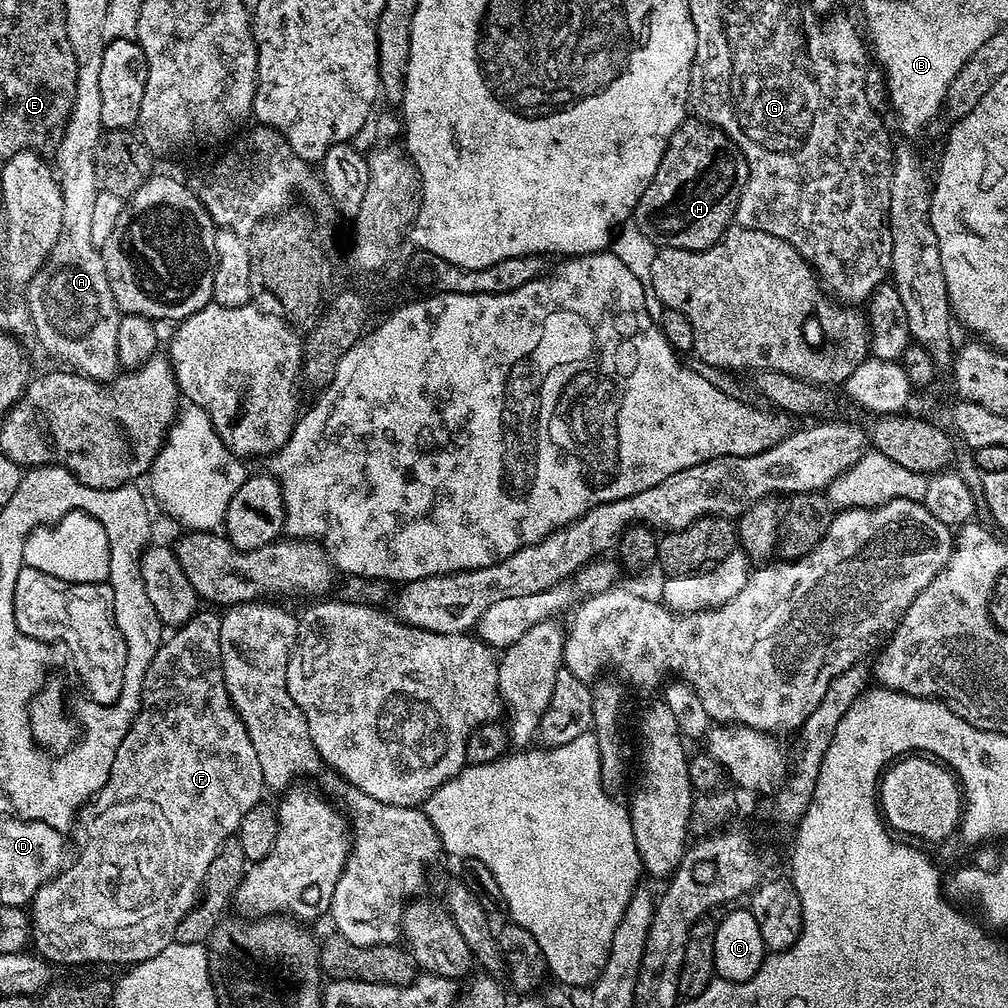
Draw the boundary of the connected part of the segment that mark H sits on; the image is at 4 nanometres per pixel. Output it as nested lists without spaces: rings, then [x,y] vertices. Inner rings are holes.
[[[685,119],[672,135],[668,149],[664,151],[662,162],[654,178],[646,186],[642,198],[636,204],[634,224],[661,248],[681,248],[682,250],[706,250],[724,237],[733,227],[740,192],[748,180],[748,163],[742,150],[722,129],[704,120]]]

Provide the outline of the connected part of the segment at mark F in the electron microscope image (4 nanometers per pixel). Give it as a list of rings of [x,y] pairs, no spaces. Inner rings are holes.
[[[204,610],[197,611],[196,615],[191,616],[184,623],[184,627],[177,628],[171,633],[172,637],[165,639],[161,643],[160,649],[154,654],[154,658],[150,662],[150,666],[146,670],[144,675],[144,685],[140,691],[140,711],[136,713],[134,722],[130,726],[130,730],[126,734],[126,738],[122,738],[122,742],[118,746],[118,750],[114,754],[114,762],[112,763],[112,770],[109,776],[109,789],[114,789],[126,796],[128,796],[128,808],[112,808],[108,812],[108,816],[112,821],[109,822],[108,828],[100,828],[100,824],[96,820],[102,820],[106,816],[104,809],[99,808],[96,802],[89,802],[80,809],[79,823],[75,825],[74,833],[76,832],[76,848],[80,853],[75,856],[74,859],[65,867],[64,871],[59,872],[57,876],[53,876],[52,879],[47,880],[45,884],[36,892],[36,895],[32,897],[30,901],[30,940],[34,945],[36,943],[35,951],[39,955],[43,956],[45,960],[51,962],[53,965],[59,966],[59,964],[124,964],[123,966],[131,966],[133,964],[141,964],[146,962],[146,958],[154,958],[154,954],[162,954],[162,950],[166,950],[166,946],[173,943],[176,938],[176,932],[181,928],[182,921],[180,920],[189,915],[195,909],[198,903],[198,897],[202,892],[202,885],[206,878],[206,870],[210,870],[210,862],[214,862],[214,854],[218,854],[218,850],[223,846],[227,840],[233,839],[239,833],[240,823],[242,822],[242,814],[246,814],[250,810],[250,806],[261,803],[262,794],[265,795],[266,789],[264,786],[264,779],[262,778],[262,766],[258,766],[258,753],[254,751],[254,742],[250,742],[250,734],[246,734],[246,726],[238,718],[238,714],[234,710],[234,706],[230,702],[228,697],[228,691],[226,690],[226,682],[224,681],[224,675],[222,674],[222,666],[220,665],[220,616],[217,613],[204,612]],[[140,792],[168,792],[168,816],[164,813],[164,808],[160,804],[155,804],[148,796],[143,796]]]

